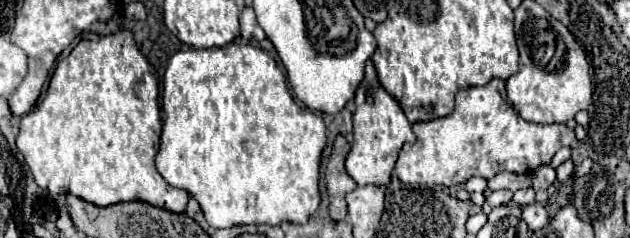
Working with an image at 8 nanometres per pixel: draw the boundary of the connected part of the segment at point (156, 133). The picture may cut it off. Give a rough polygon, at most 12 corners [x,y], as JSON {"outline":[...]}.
{"outline":[[82,39],[16,145],[36,185],[184,213],[156,71]]}

